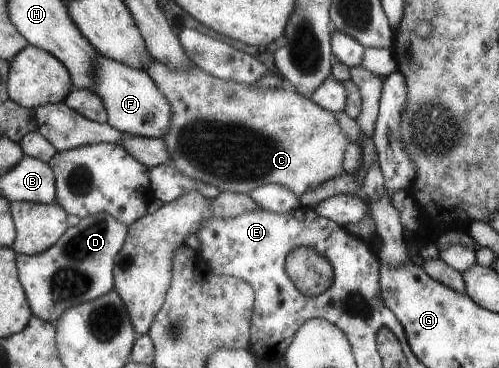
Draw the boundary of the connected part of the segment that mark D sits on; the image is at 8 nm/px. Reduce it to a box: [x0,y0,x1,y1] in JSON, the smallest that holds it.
[19,212,130,322]

